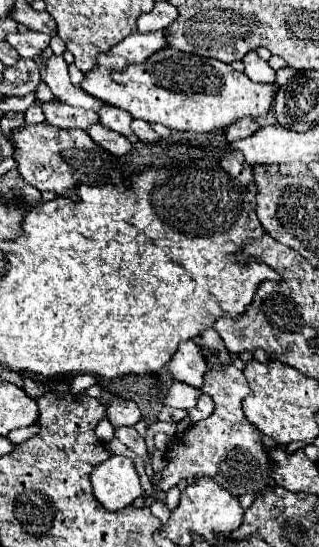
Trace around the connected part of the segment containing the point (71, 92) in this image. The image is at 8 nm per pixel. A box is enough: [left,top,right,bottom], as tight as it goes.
[35,55,105,111]

